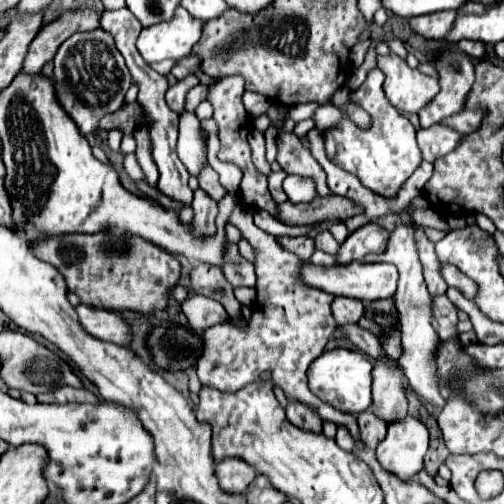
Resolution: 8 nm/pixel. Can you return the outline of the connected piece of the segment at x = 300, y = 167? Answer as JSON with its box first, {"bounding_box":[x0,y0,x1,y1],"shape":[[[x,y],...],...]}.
{"bounding_box":[278,133,330,195],"shape":[[[278,133],[278,157],[280,167],[290,175],[306,175],[316,181],[318,195],[330,195],[326,185],[326,173],[320,163],[310,155],[302,141],[294,133]]]}

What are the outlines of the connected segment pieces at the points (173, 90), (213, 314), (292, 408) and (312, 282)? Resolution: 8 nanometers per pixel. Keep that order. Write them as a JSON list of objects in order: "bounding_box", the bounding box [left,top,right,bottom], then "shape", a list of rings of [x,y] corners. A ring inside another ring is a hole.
[{"bounding_box":[166,75,200,113],"shape":[[[190,75],[190,77],[178,81],[176,85],[172,85],[172,87],[168,89],[168,93],[166,93],[166,103],[168,103],[168,107],[174,109],[176,113],[182,113],[182,111],[184,111],[184,99],[186,99],[188,89],[194,87],[194,85],[198,85],[198,83],[200,83],[200,79],[198,79],[196,75]]]},{"bounding_box":[182,295,228,331],"shape":[[[202,295],[188,297],[182,303],[182,313],[186,315],[186,319],[194,331],[204,331],[204,329],[228,319],[226,309],[218,301],[214,301],[210,297],[202,297]]]},{"bounding_box":[286,399,322,433],"shape":[[[288,399],[286,417],[294,425],[298,425],[300,429],[314,431],[314,433],[322,433],[322,421],[320,421],[318,413],[314,413],[314,409],[310,409],[310,405],[302,405],[300,401],[290,401]]]},{"bounding_box":[302,261,398,301],"shape":[[[308,261],[302,263],[302,281],[314,289],[322,289],[330,295],[342,295],[342,297],[354,297],[360,301],[374,301],[374,299],[384,299],[384,297],[394,297],[396,293],[396,283],[398,283],[398,269],[390,263],[360,263],[354,261],[350,265],[332,265],[332,267],[322,267],[322,265],[312,265]]]}]

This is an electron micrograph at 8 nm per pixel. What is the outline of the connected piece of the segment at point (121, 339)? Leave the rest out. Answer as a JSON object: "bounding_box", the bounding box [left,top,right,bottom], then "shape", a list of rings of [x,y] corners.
{"bounding_box":[76,305,132,345],"shape":[[[78,305],[76,313],[80,317],[82,327],[96,339],[112,341],[118,345],[128,345],[132,341],[130,325],[114,311],[104,311],[88,305]]]}

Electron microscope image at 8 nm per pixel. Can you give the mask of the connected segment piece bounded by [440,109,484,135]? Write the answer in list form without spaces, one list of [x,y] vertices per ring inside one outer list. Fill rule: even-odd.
[[[464,109],[462,113],[456,113],[454,117],[448,117],[448,121],[440,121],[440,123],[454,129],[454,131],[458,131],[458,133],[462,133],[462,135],[468,135],[468,133],[472,133],[480,127],[482,117],[484,117],[482,111]]]

